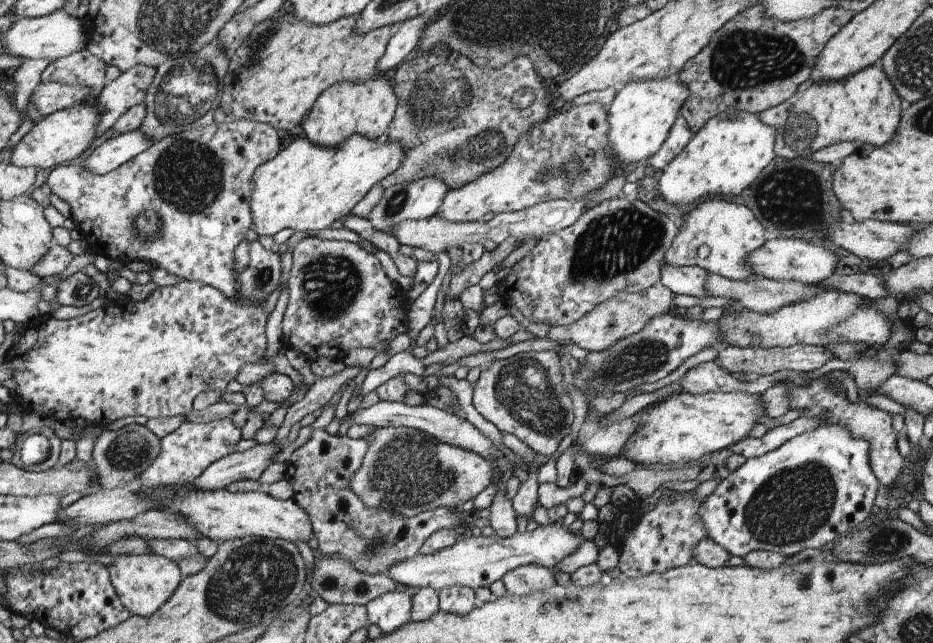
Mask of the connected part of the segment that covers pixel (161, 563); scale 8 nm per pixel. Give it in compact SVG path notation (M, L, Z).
M152 551L116 555L112 564L107 566L107 571L122 604L130 614L143 617L152 616L172 596L182 580L182 573L176 562Z

